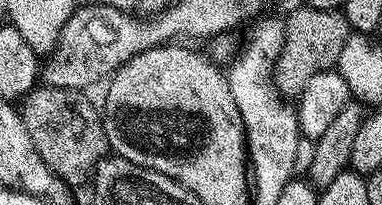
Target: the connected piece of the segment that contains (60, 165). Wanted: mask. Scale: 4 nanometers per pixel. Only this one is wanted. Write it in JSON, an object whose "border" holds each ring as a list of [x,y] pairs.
{"border":[[[41,84],[23,94],[18,105],[26,135],[30,135],[30,143],[34,143],[46,167],[50,167],[50,171],[54,171],[54,175],[68,187],[80,185],[83,181],[85,184],[91,178],[97,162],[109,152],[97,106],[92,106],[84,95],[74,89]]]}

